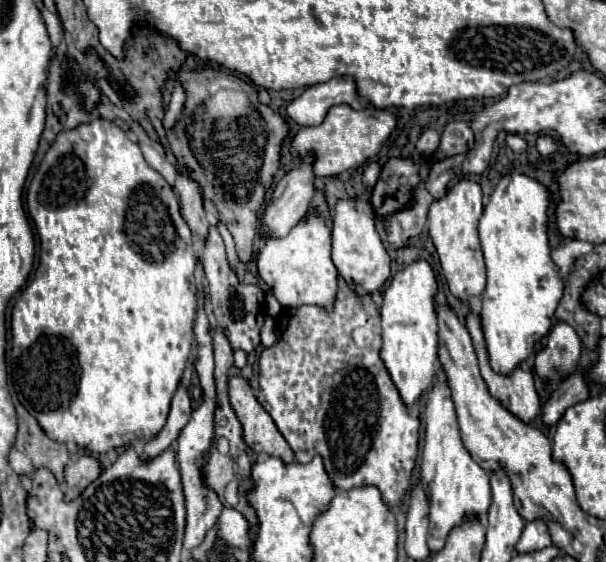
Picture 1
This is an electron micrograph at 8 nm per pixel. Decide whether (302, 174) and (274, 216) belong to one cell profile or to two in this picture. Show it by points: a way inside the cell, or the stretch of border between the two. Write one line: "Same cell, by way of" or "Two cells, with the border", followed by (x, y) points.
Same cell, by way of (287, 194)

